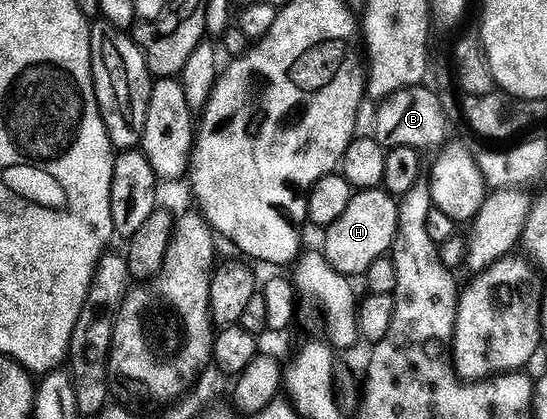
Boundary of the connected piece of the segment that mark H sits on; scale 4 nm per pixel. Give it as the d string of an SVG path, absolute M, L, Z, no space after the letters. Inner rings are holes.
M381 188L354 191L351 202L330 228L324 229L324 263L333 267L339 275L348 278L364 277L377 259L390 255L398 230L398 201Z

